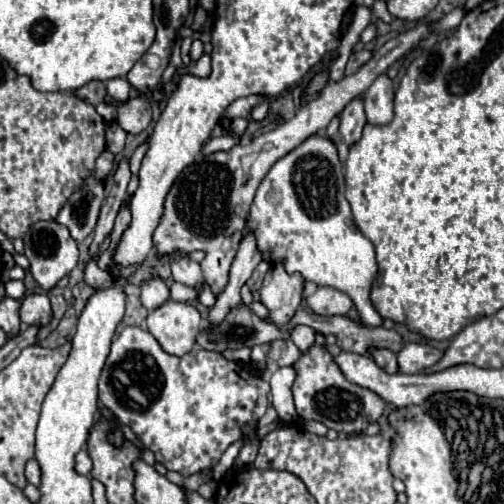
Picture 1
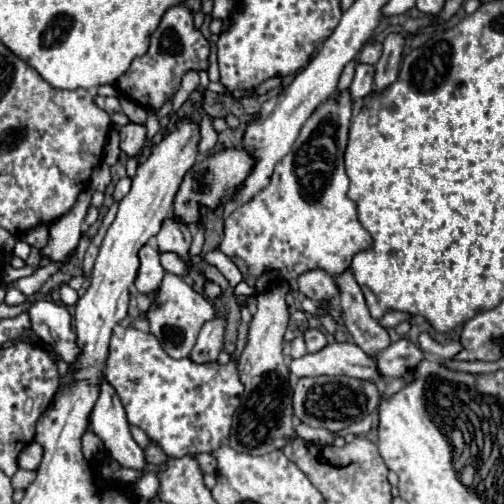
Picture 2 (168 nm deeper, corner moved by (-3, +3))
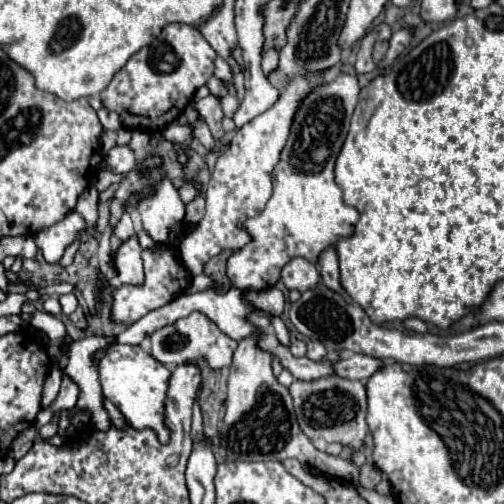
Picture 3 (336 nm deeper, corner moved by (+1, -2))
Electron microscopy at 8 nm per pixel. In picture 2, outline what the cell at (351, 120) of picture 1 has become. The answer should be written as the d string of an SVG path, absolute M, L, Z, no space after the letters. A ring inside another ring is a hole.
M357 64L357 70L355 70L355 78L349 86L349 92L351 92L351 100L357 102L359 98L365 98L373 92L373 74L375 74L375 68L369 66L369 64Z

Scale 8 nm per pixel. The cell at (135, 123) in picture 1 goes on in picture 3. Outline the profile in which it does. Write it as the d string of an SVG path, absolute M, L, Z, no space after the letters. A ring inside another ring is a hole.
M123 145L107 151L105 163L113 173L129 173L135 167L135 157L133 157L133 151L127 145Z

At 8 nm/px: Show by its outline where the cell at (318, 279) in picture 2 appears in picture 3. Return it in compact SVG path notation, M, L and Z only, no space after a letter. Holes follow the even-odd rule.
M295 257L291 259L283 271L281 271L281 281L285 283L287 289L297 289L297 291L307 291L319 285L321 277L319 271L315 267L315 263L303 259L303 257Z

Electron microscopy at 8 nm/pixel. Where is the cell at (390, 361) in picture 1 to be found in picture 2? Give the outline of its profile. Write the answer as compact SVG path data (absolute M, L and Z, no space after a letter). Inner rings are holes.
M351 270L337 276L337 284L339 284L339 300L341 300L339 304L343 312L343 324L351 332L355 344L369 356L375 356L375 352L381 352L391 344L389 332L375 318L371 318L369 308L363 300L363 292L355 282Z

